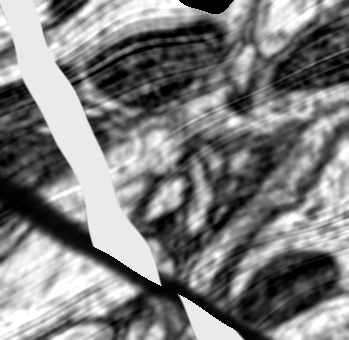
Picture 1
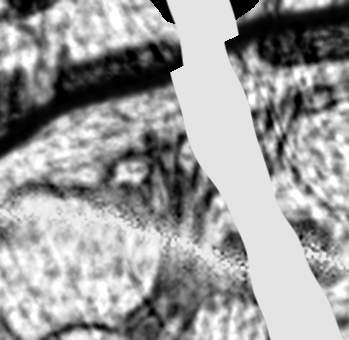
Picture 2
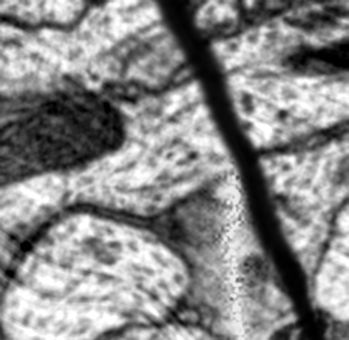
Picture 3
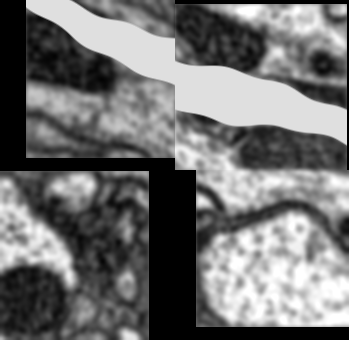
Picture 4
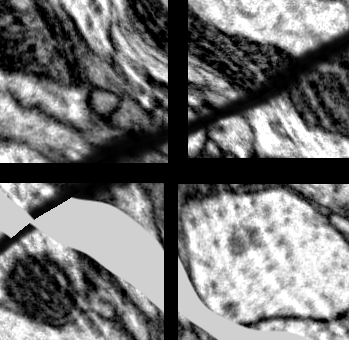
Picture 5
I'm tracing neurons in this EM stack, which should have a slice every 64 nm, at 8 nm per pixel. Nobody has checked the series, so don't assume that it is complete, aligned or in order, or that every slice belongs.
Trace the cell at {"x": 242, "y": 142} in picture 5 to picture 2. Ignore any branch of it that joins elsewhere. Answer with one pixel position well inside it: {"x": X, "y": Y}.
{"x": 133, "y": 169}

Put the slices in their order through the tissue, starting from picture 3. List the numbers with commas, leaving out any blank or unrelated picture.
3, 4, 2, 1, 5

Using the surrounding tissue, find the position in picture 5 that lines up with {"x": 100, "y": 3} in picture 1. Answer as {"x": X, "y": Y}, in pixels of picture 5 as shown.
{"x": 282, "y": 0}

